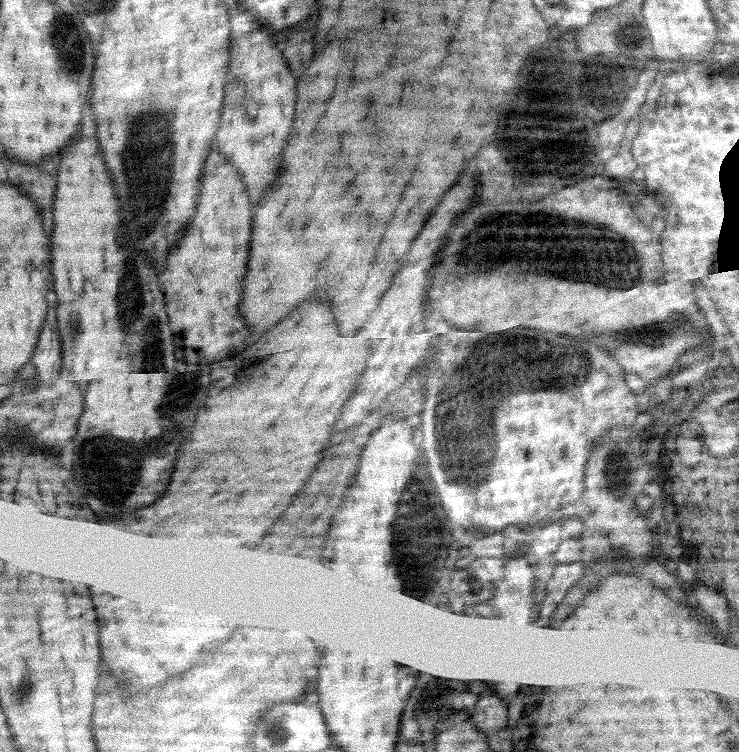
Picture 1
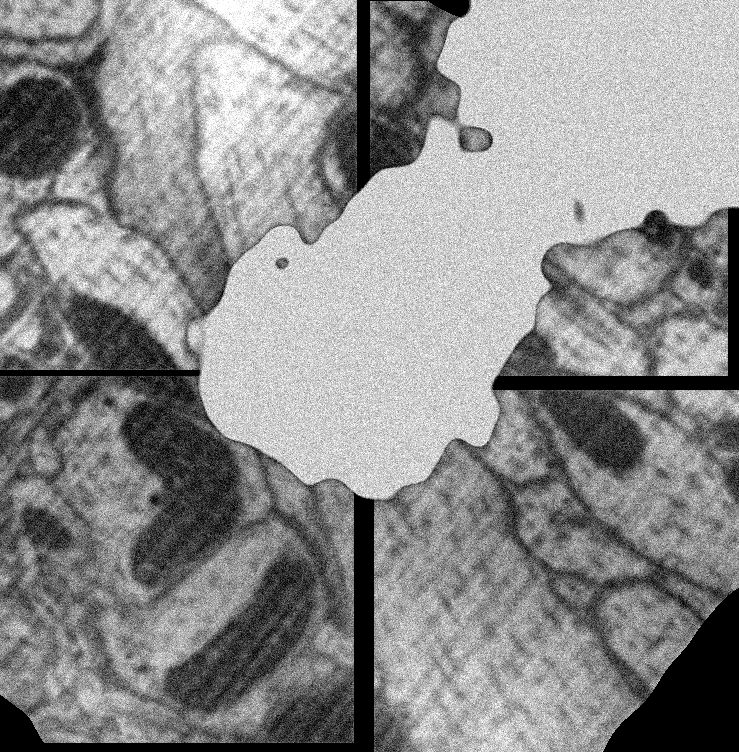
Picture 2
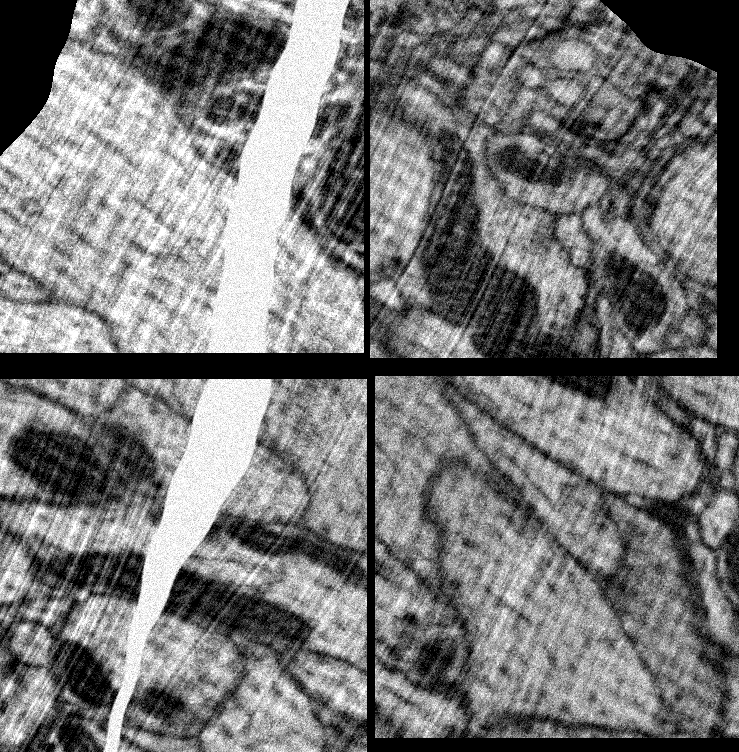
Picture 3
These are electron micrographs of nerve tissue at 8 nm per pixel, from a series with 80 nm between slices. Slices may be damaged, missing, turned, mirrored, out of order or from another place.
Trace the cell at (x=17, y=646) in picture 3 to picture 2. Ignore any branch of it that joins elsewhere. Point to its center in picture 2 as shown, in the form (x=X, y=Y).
(x=696, y=282)

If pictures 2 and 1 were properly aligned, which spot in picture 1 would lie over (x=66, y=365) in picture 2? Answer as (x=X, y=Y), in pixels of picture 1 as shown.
(x=471, y=565)

